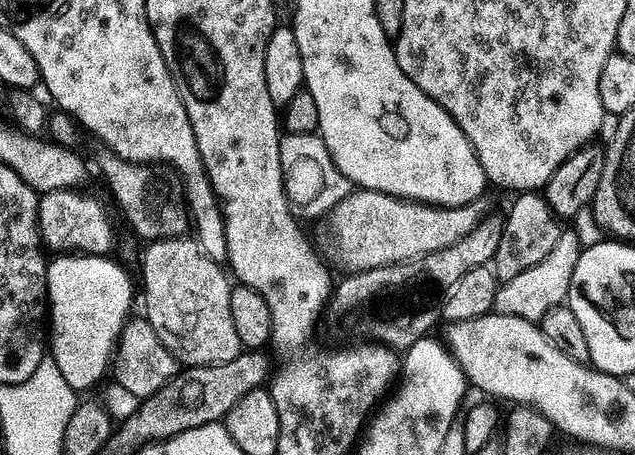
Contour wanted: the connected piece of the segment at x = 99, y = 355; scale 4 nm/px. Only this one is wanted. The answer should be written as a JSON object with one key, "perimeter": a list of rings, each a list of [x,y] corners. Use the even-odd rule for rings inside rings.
{"perimeter":[[[67,253],[65,256],[55,257],[51,261],[47,268],[47,286],[46,293],[48,295],[48,301],[50,300],[50,334],[54,337],[54,351],[52,351],[52,357],[54,359],[55,366],[60,368],[60,372],[64,376],[64,380],[68,382],[70,387],[75,392],[83,392],[82,390],[90,390],[98,381],[101,380],[112,366],[112,359],[116,353],[116,347],[118,345],[118,337],[122,334],[122,329],[125,328],[128,319],[131,317],[130,309],[134,306],[134,290],[136,294],[136,288],[130,284],[130,278],[117,266],[114,262],[109,262],[109,257],[89,257],[79,256],[77,253]]]}

